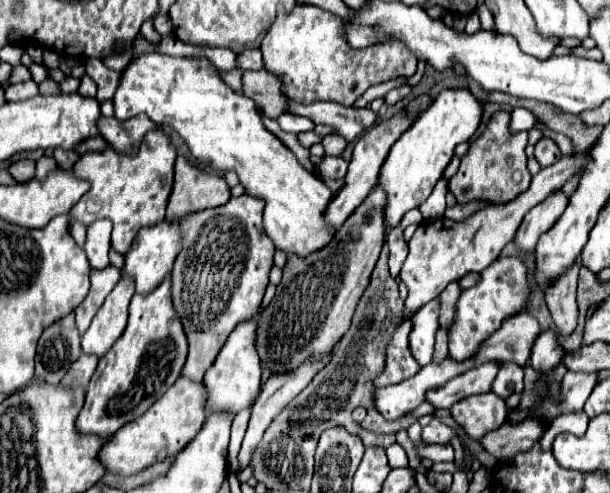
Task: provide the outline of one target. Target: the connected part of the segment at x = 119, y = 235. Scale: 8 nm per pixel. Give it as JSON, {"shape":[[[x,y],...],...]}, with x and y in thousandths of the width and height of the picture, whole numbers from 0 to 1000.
{"shape":[[[264,260],[257,268],[241,268],[238,284],[231,284],[228,292],[225,312],[218,316],[195,312],[185,300],[133,316],[133,325],[120,341],[120,353],[133,365],[146,365],[149,385],[120,418],[116,438],[133,454],[179,442],[185,450],[182,503],[189,503],[195,515],[211,511],[228,462],[267,450],[274,406],[284,381],[284,333],[287,296]]]}

